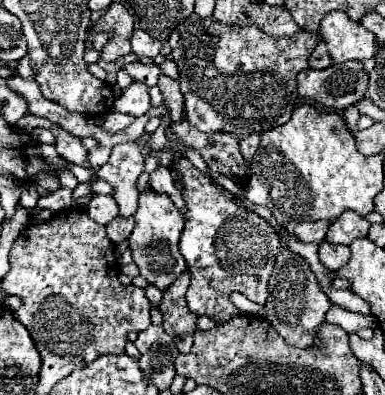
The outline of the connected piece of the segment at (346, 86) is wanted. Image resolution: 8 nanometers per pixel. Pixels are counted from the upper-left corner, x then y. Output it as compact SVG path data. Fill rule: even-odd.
M334 61L326 69L306 69L298 73L296 81L300 97L312 97L332 109L344 109L366 95L368 71L362 61Z

